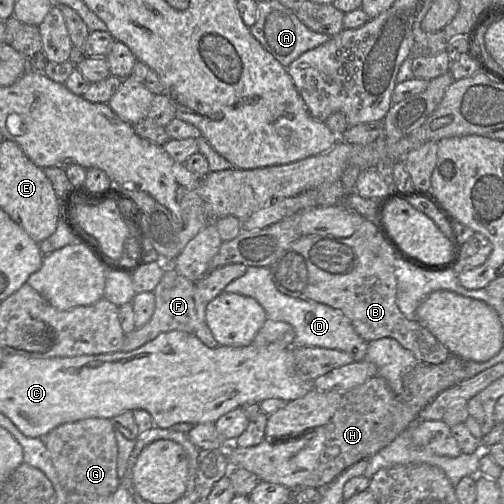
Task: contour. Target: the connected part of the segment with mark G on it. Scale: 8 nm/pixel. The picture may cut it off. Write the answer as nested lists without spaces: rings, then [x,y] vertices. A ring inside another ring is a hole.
[[[87,418],[62,424],[44,437],[61,485],[69,492],[89,498],[114,494],[121,481],[117,477],[118,445],[112,421],[106,418]]]

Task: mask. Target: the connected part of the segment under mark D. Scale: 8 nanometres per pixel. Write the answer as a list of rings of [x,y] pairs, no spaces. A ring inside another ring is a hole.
[[[248,267],[243,276],[225,287],[224,292],[251,297],[262,306],[268,319],[290,324],[295,331],[294,346],[336,349],[350,354],[354,362],[365,358],[368,343],[356,333],[351,321],[342,311],[279,292],[274,285],[269,267]]]

